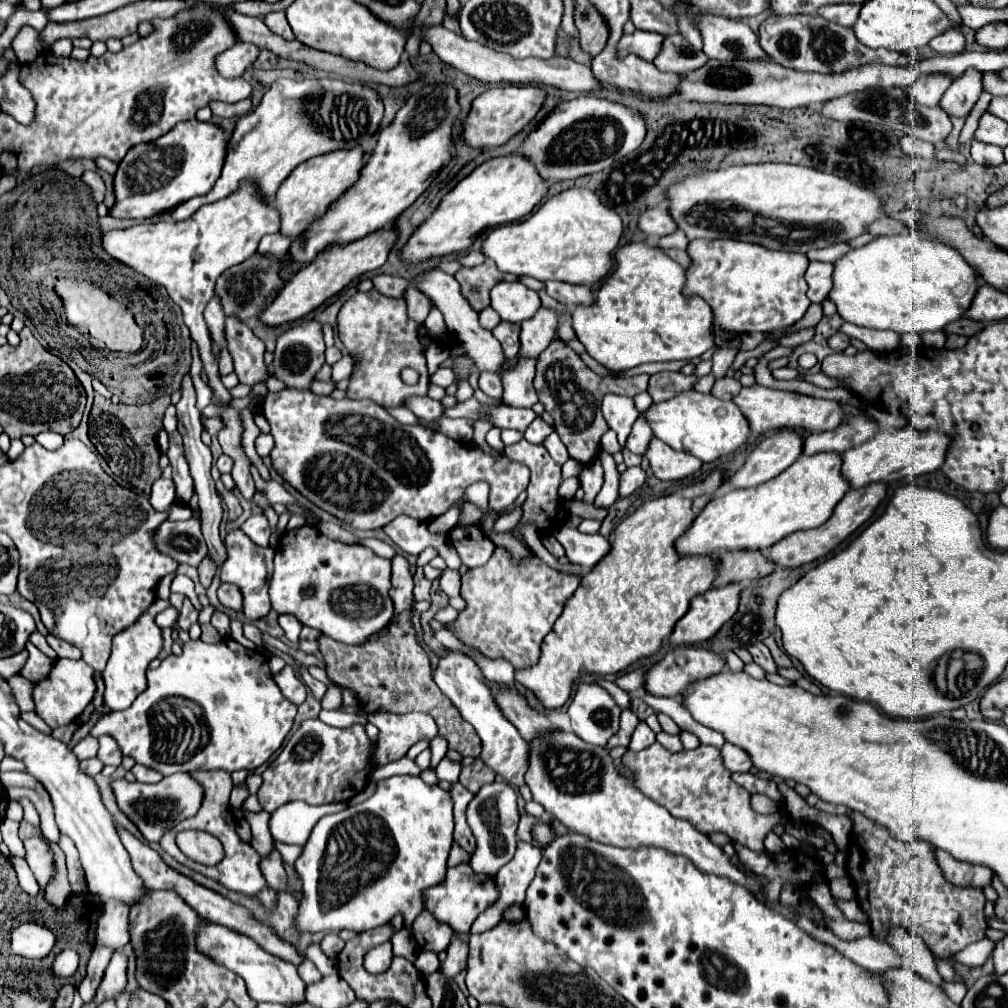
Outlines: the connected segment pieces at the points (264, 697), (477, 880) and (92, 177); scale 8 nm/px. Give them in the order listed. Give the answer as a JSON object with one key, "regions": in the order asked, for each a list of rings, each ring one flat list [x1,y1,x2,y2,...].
{"regions":[[[199,639,185,643,179,657,169,655,158,668,147,671,147,683,147,691,135,699,131,709,101,717,89,731,89,737,111,735,123,755,129,755,135,763,151,767,163,775,189,773,197,769,223,769,229,773,237,769,253,771,281,747,297,713,297,707,283,697,281,689,273,681,269,659,233,639,217,645,207,645]],[[467,863,447,869,445,881,423,893,423,907,441,923,447,923,455,933,467,933,473,921,499,899,495,879,487,874,475,873]],[[86,171,82,176,82,180,91,187,95,203,103,203,103,199,105,199,106,186,99,174,93,171]]]}

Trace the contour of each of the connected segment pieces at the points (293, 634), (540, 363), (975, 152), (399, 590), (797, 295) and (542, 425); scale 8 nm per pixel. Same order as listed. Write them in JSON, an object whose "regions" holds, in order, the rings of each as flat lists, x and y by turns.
{"regions":[[[279,615,279,625,283,627,287,639,289,639,291,643,297,643,299,631,301,631,301,627,303,627,303,625,297,621,297,617,293,617,293,615]],[[555,339,537,359,535,389,545,411,553,417,555,433,561,437,563,445,567,447,569,457,579,465,585,465,599,455,601,435,609,429,607,423,603,421,603,415,599,413,599,401,607,393,635,397,637,393,647,389,647,381,649,381,647,375,637,375,627,379,599,377,579,359,579,355,571,347,567,347,561,339]],[[971,141,971,157,975,163,979,165,1001,165,1003,159,1003,149,995,147,995,145,987,145,981,141]],[[395,555,391,563,393,563,393,575,391,575,389,593,395,603,395,613,401,613,403,609,411,609,411,603,413,603,413,575,403,555]],[[689,241,687,253,691,257,691,265,685,271,685,297,699,295,713,309,713,325,721,331,733,335,745,333,769,333,777,329,791,327,799,321,811,301,807,299,807,283,803,279,809,259,803,253,777,253,771,249,763,249,761,245,747,245,743,241]],[[535,417,535,421,527,427,525,431,525,439,531,441,531,443,543,443,549,435,553,433,553,427,549,423,545,423,541,417]]]}

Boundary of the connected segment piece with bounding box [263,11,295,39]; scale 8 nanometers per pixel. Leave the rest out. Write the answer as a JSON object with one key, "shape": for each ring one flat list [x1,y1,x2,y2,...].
{"shape":[[283,11,269,13,263,21,265,21,265,25,267,25,273,33,277,33,277,35,281,35,281,37,285,37,285,39,295,39,295,35,293,35,293,31,291,31,291,27,289,27,287,17,285,17]]}

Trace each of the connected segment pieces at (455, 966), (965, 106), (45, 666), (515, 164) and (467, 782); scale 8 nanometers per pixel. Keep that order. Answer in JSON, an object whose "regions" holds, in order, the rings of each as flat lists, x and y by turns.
{"regions":[[[455,937,447,947,447,959,445,963,441,963,441,971,447,977,455,977,459,971,467,967,467,953,469,953,469,943]],[[967,69,967,73,963,73,963,77,959,77,959,81,953,81,951,87,943,93,939,107,949,117,967,117,983,91,981,79,983,79,981,73]],[[31,641,25,647,29,651,29,659,25,663,25,669,21,671,21,675,25,675,29,681,39,683,43,679,47,679,51,667,53,667,53,659,49,659,47,655,43,655]],[[505,155,489,159,443,197,437,211,413,233,401,257,409,263,417,263,429,257,455,255,467,249,479,235,479,231,503,223,513,223,529,215,547,195,547,191,547,181,537,173,535,165,527,161,525,155]],[[475,759,471,765,461,769,459,783,471,793,477,793,483,783,491,783,491,781,495,781,495,773,491,773,491,769,487,769,481,759]]]}

